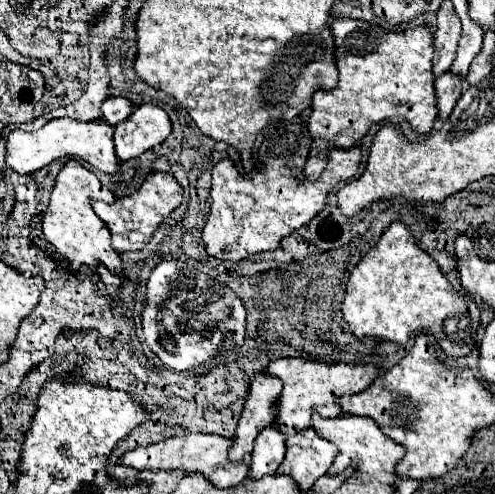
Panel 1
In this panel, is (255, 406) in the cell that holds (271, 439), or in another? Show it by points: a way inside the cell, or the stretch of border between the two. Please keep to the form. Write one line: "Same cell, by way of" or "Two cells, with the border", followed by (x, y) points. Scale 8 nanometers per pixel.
Two cells, with the border (249, 463), (252, 457), (252, 449), (255, 440), (257, 439), (257, 436), (265, 428), (267, 428), (267, 426), (274, 425)

